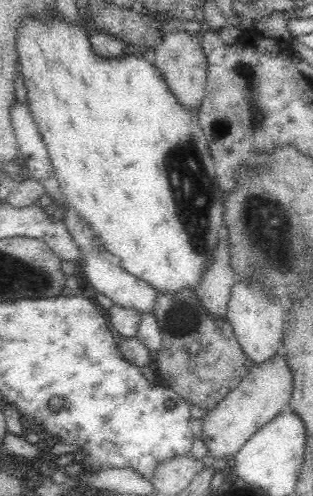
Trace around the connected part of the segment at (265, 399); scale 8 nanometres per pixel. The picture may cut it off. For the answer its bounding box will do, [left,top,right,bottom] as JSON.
[202,351,293,458]

